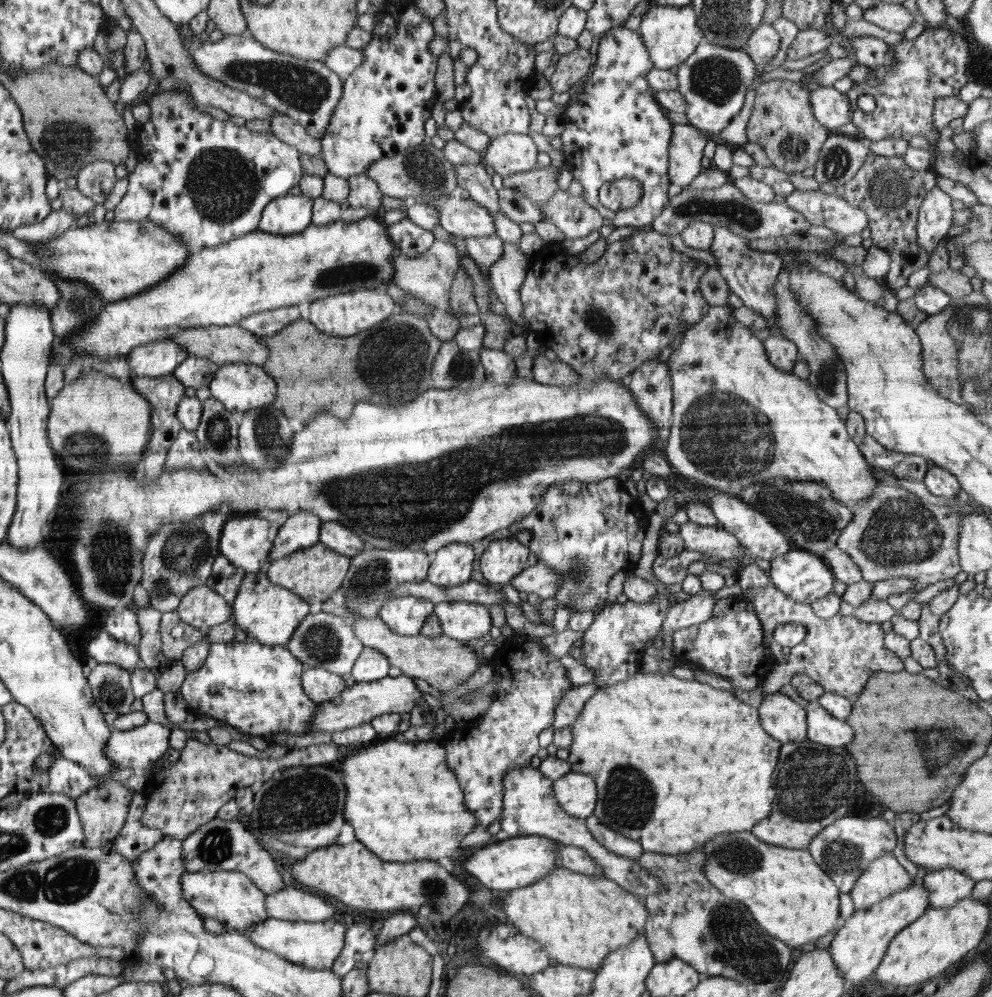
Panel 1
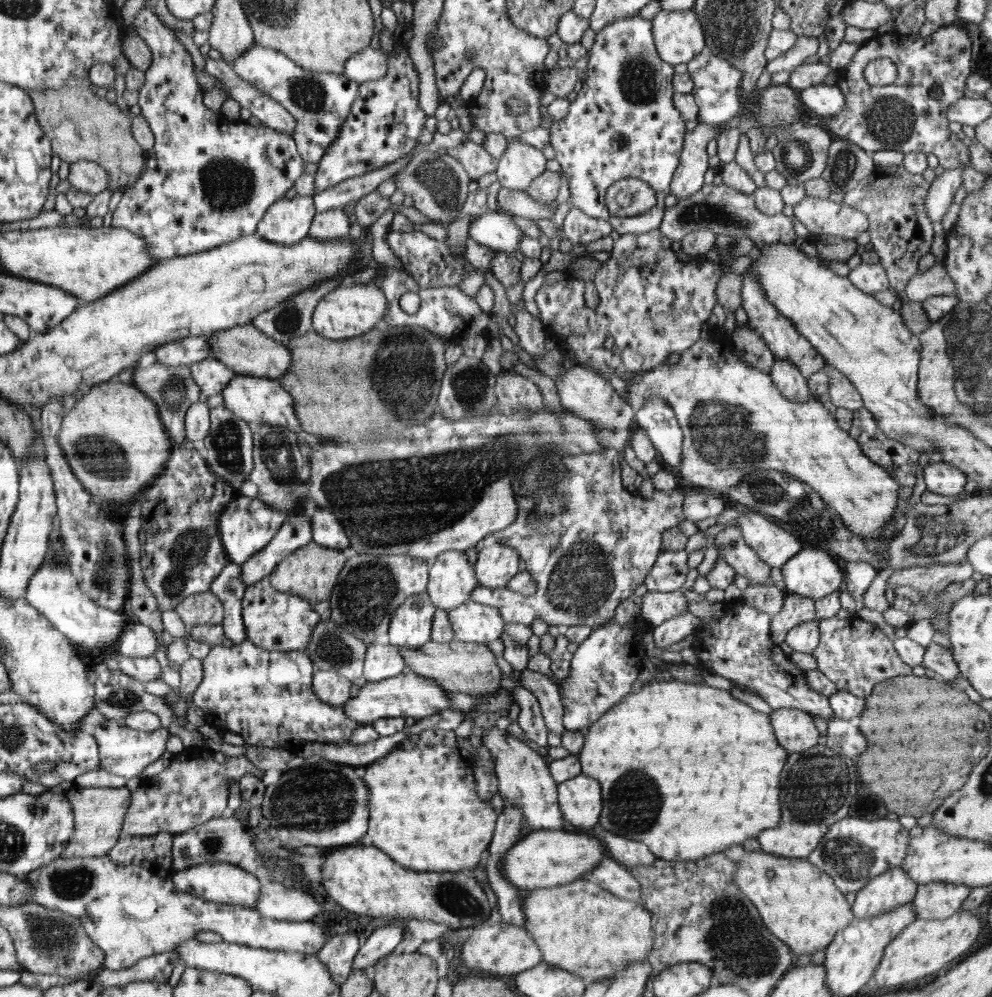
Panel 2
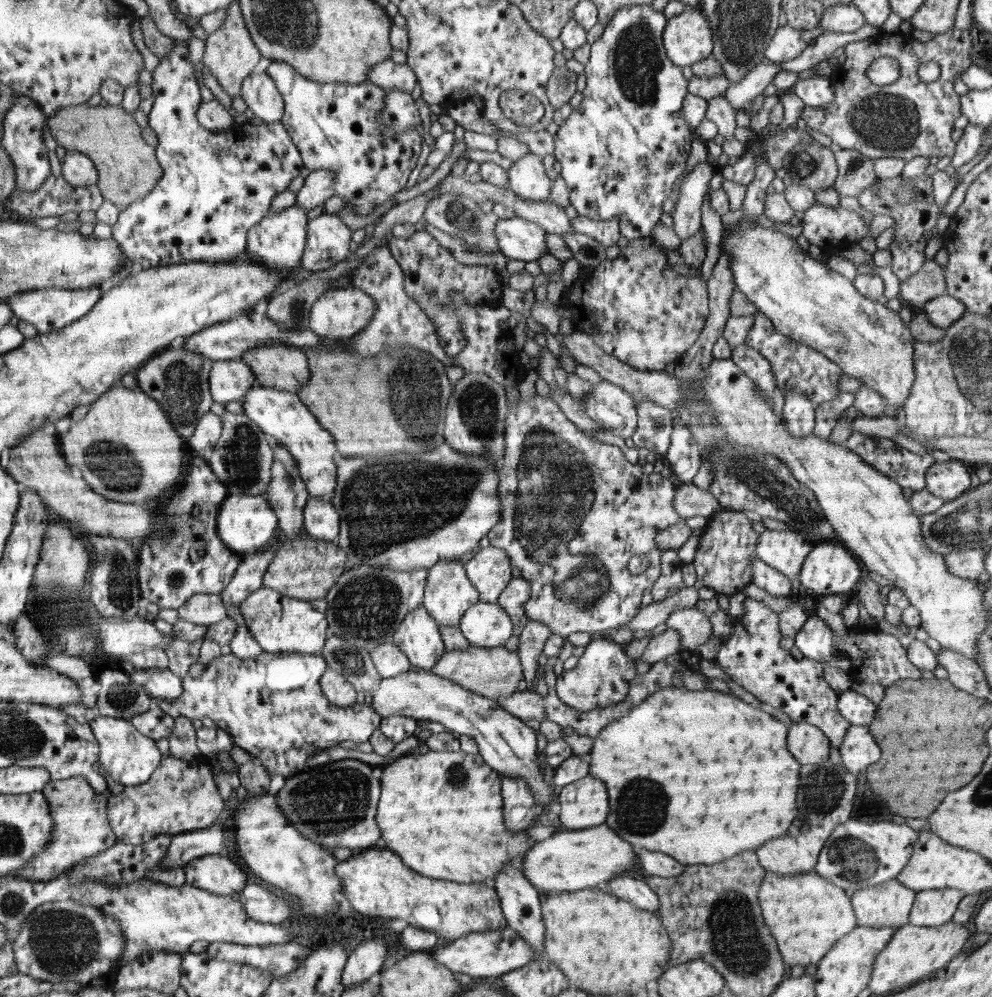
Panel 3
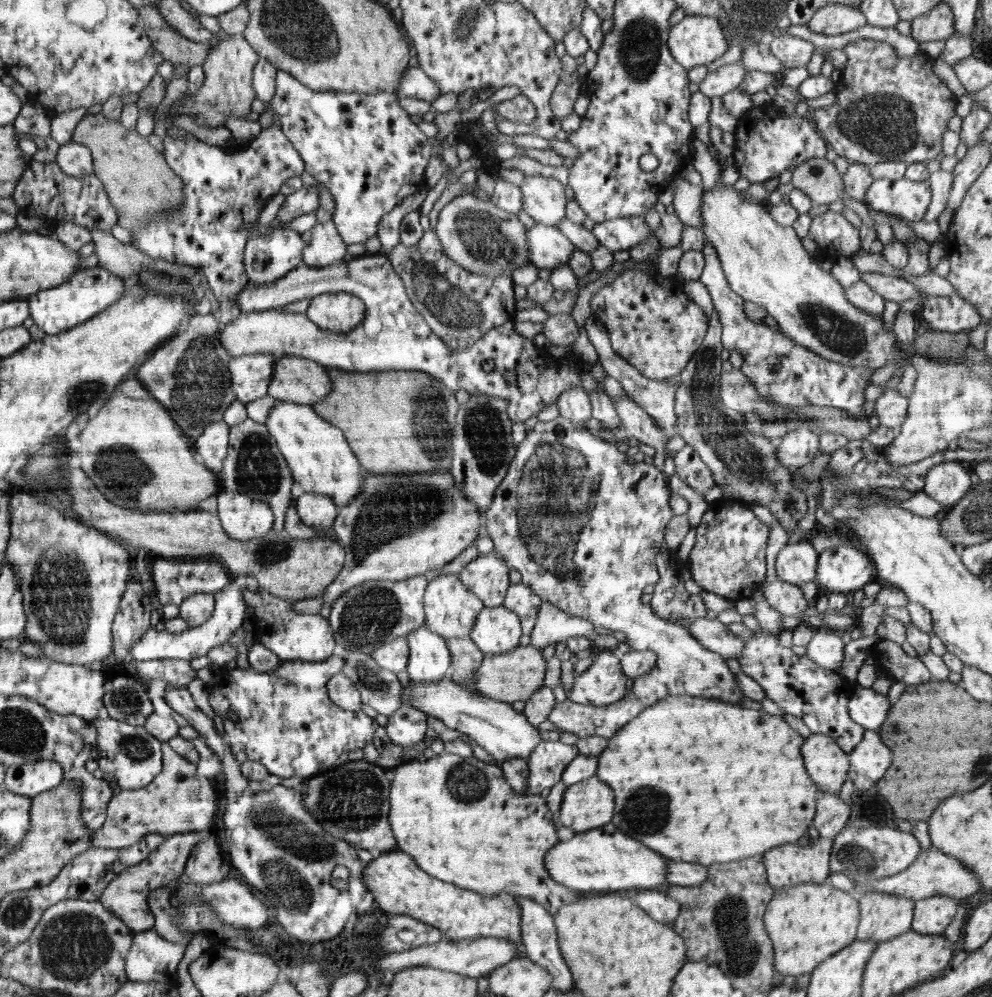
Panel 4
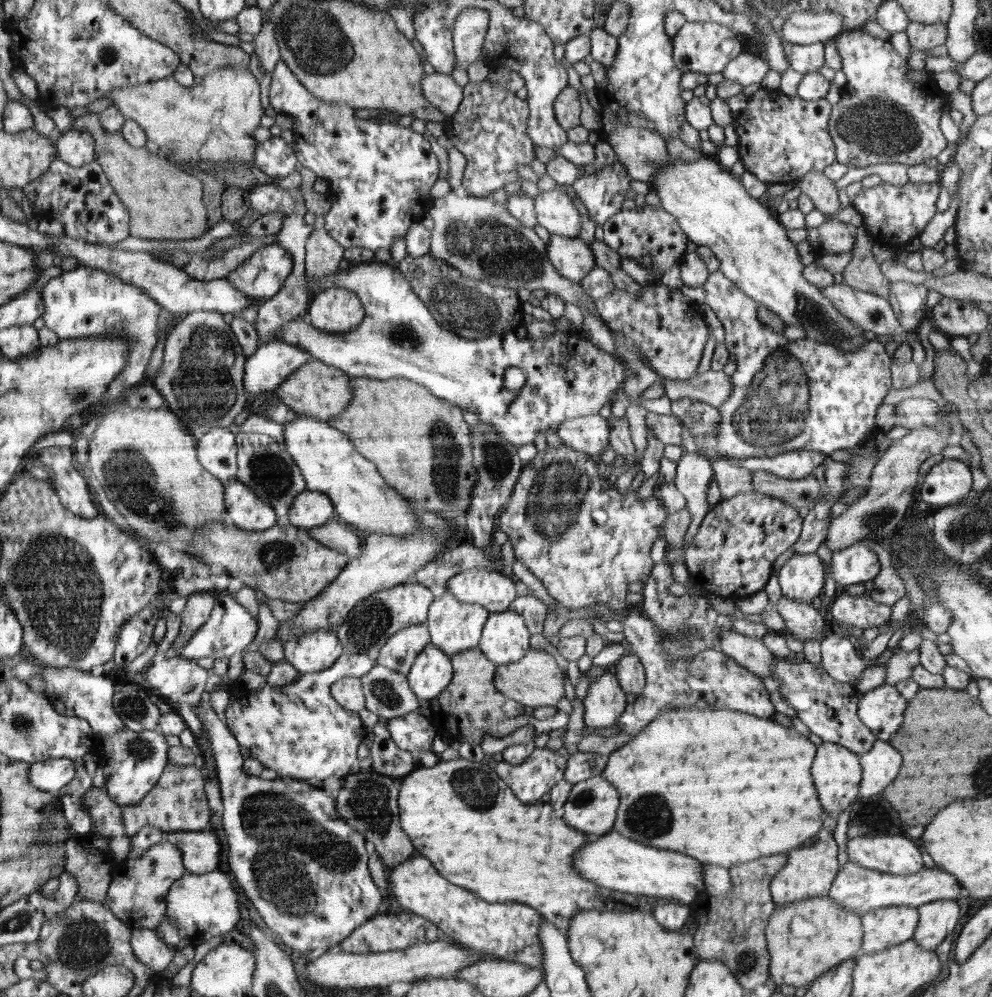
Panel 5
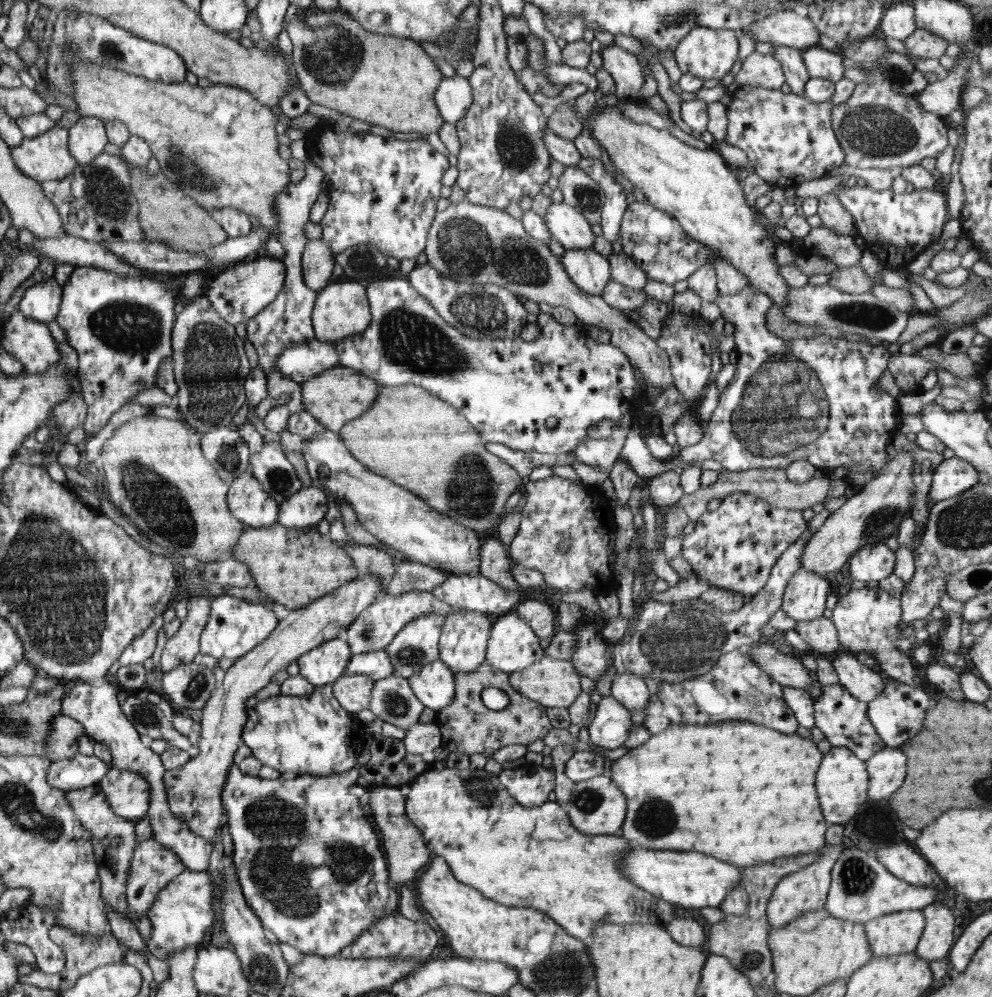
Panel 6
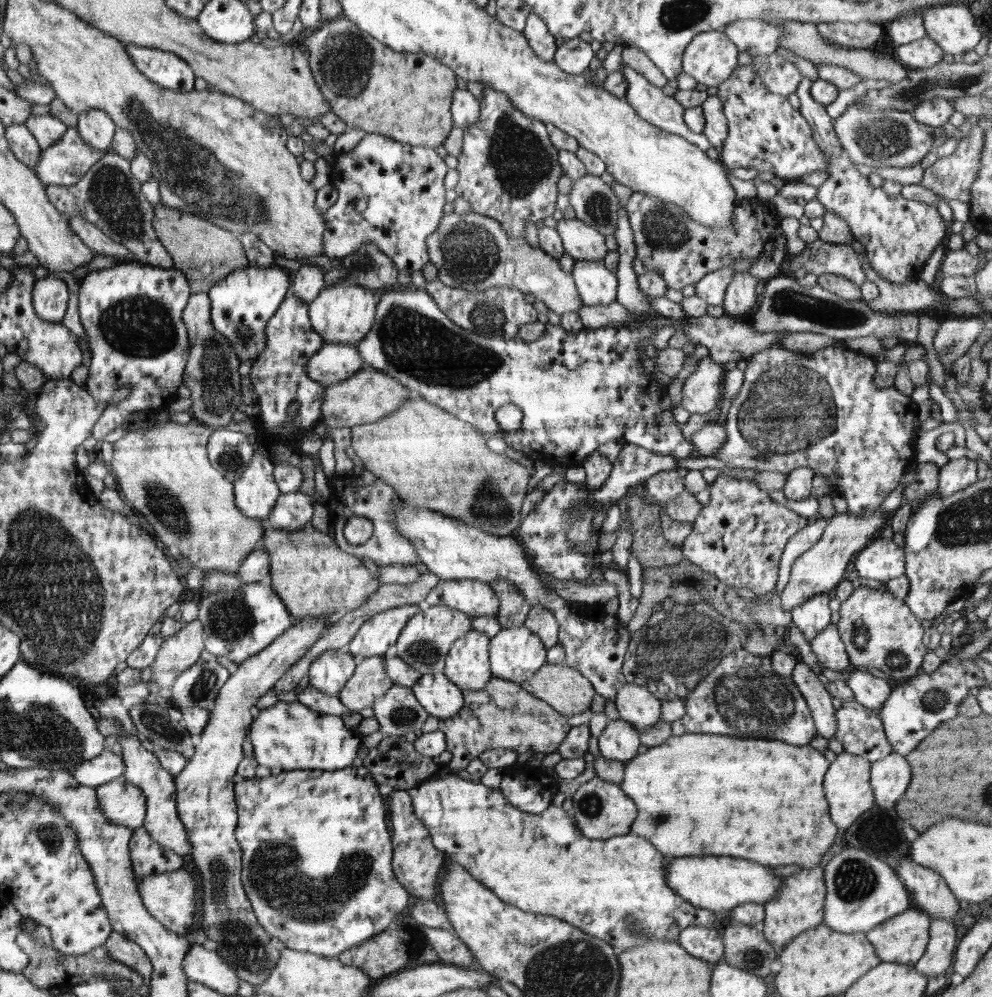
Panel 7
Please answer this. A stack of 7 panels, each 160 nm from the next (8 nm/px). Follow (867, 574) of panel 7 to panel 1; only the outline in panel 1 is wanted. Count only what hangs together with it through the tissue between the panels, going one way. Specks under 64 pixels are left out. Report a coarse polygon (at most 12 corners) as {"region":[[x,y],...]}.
{"region":[[810,552],[771,560],[770,582],[811,605],[832,593],[836,578]]}

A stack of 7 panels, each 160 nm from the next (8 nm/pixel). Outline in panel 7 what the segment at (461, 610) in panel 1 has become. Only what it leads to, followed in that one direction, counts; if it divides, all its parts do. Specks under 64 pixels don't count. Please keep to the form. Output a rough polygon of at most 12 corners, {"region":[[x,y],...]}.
{"region":[[525,625],[489,639],[491,674],[519,685],[547,663]]}

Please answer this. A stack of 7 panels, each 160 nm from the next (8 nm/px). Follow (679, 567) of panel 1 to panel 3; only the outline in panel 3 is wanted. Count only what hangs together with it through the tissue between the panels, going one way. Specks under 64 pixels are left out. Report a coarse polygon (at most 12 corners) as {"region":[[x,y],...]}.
{"region":[[662,551],[661,574],[651,588],[660,602],[684,586],[677,551]]}

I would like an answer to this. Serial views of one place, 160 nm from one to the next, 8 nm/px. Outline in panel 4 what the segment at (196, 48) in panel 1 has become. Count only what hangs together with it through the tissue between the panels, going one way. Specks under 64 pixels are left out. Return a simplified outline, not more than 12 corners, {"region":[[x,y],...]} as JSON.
{"region":[[315,92],[271,108],[332,194],[347,244],[425,191],[428,137],[390,92]]}

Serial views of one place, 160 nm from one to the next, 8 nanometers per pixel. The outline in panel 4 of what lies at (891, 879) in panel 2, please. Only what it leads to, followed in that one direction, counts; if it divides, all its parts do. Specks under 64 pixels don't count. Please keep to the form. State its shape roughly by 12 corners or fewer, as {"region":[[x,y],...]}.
{"region":[[861,897],[858,940],[885,943],[911,929],[914,901]]}

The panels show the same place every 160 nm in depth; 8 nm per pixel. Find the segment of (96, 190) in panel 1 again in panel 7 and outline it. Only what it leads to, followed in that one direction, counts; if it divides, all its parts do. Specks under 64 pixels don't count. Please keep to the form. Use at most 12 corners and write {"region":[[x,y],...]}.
{"region":[[94,108],[76,127],[96,150],[110,150],[117,130],[110,116]]}

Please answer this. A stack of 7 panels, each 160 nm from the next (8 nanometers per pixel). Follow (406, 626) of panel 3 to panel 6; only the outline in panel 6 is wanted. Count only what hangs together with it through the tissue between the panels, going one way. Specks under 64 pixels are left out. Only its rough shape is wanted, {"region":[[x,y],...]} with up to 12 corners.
{"region":[[441,659],[407,679],[436,712],[454,700],[455,677]]}

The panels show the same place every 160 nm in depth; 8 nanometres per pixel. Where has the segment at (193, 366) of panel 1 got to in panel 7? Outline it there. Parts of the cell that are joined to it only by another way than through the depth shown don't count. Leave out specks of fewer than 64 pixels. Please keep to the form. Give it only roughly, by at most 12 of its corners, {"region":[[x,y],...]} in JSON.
{"region":[[326,343],[306,371],[326,386],[364,367],[355,344]]}

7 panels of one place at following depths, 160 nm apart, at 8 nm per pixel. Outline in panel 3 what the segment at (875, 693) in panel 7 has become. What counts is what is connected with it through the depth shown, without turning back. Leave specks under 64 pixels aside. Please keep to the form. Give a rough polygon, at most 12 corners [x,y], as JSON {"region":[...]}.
{"region":[[807,617],[794,639],[802,657],[825,662],[834,655],[834,631]]}

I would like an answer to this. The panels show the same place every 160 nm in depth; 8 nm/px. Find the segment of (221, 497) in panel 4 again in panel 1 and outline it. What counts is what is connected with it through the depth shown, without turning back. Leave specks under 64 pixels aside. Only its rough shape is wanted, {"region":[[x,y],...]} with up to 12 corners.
{"region":[[229,516],[219,552],[246,574],[270,559],[278,523]]}

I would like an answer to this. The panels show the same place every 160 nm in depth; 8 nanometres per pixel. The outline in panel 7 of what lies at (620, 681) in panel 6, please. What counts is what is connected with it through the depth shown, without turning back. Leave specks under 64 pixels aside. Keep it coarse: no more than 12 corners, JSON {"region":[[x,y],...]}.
{"region":[[624,683],[613,700],[639,734],[660,721],[661,700]]}

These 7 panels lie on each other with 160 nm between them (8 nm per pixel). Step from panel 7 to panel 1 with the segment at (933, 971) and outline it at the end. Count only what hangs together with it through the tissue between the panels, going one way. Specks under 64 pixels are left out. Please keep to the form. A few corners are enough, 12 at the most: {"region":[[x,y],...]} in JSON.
{"region":[[953,868],[921,881],[930,908],[970,897],[975,880]]}

